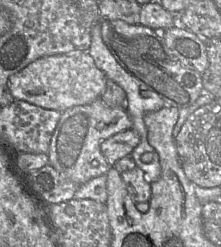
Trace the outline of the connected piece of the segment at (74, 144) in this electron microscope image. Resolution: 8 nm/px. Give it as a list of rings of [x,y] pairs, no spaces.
[[[101,98],[91,104],[68,108],[61,113],[53,132],[48,151],[48,165],[79,186],[95,177],[106,175],[111,166],[101,152],[102,142],[131,128],[132,121],[126,108],[108,107]]]

